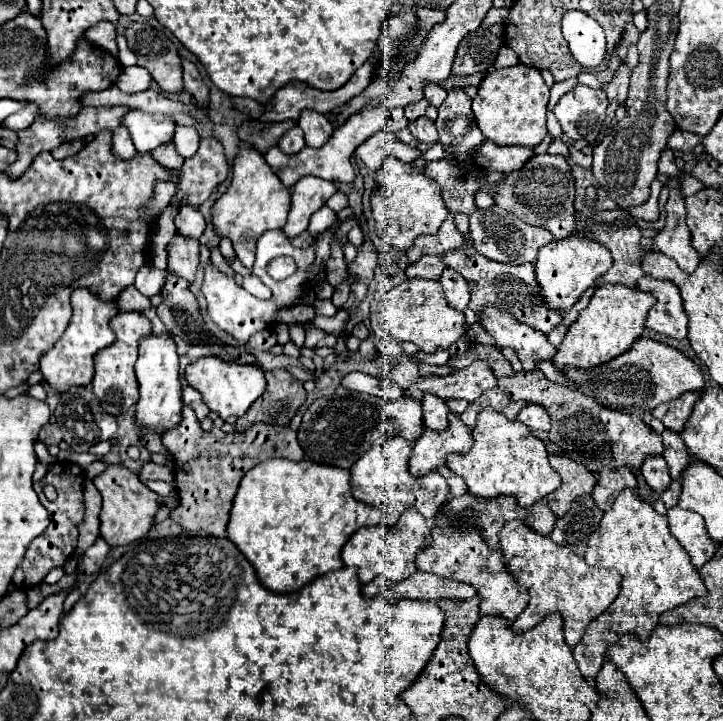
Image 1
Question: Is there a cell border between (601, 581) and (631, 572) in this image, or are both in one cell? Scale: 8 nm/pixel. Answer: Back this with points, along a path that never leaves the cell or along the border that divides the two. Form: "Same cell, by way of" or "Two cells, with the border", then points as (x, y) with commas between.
Two cells, with the border (594, 620), (601, 616), (602, 612), (605, 612), (606, 608), (609, 608), (610, 604), (618, 597), (622, 575), (607, 568), (590, 566), (584, 557)

